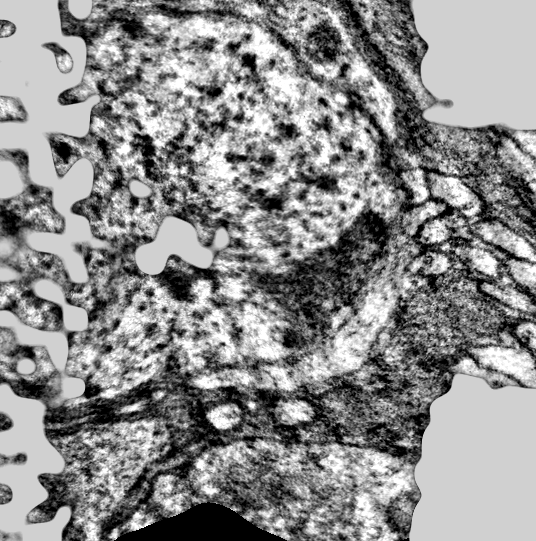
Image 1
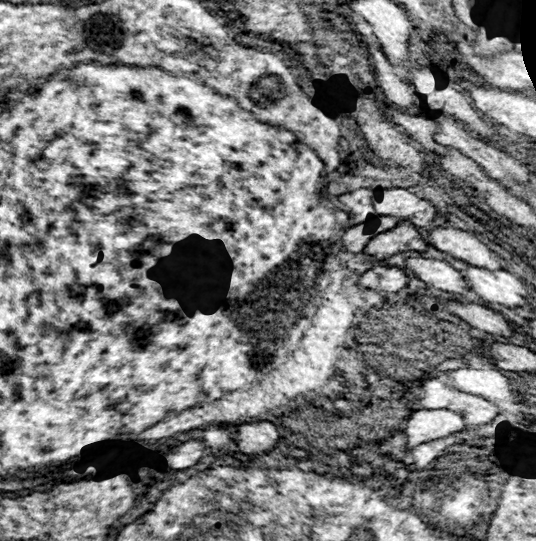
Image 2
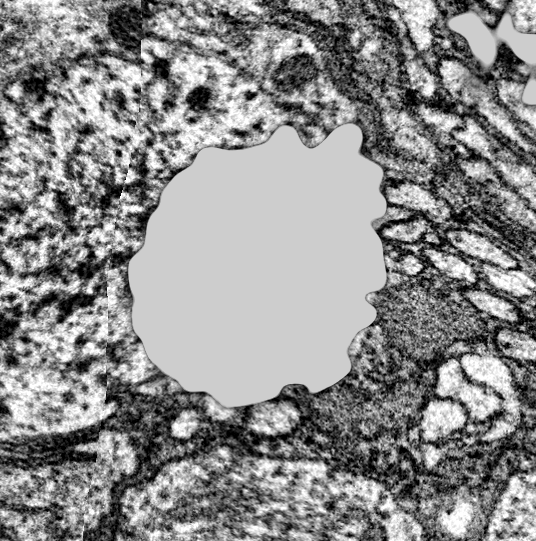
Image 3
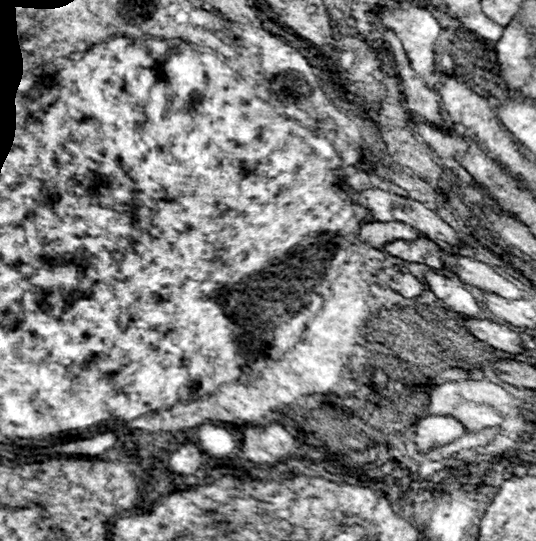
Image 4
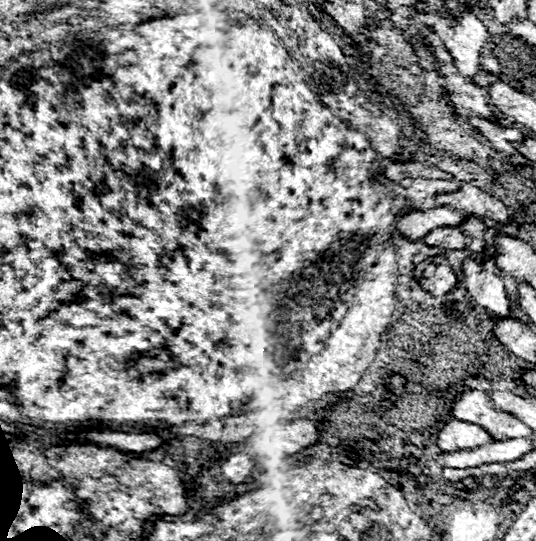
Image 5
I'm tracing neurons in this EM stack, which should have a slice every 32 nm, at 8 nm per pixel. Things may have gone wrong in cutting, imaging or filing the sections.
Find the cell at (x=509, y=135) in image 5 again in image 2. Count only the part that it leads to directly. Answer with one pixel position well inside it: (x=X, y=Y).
(x=421, y=129)

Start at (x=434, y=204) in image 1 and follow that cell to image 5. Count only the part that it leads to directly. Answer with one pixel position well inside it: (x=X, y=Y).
(x=418, y=224)

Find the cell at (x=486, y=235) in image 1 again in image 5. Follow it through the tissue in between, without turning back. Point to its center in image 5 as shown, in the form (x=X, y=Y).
(x=512, y=255)

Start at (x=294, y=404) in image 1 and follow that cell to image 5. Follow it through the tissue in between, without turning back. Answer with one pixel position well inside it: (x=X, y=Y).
(x=292, y=437)

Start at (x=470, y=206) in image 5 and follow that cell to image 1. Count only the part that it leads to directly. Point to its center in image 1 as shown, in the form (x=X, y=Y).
(x=455, y=195)

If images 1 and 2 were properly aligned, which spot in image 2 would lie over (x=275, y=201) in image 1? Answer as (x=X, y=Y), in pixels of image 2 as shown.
(x=230, y=224)

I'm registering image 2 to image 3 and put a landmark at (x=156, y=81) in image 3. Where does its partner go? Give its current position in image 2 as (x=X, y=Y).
(x=133, y=107)

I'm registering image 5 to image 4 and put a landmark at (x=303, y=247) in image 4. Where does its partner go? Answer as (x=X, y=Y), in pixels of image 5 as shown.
(x=332, y=249)

